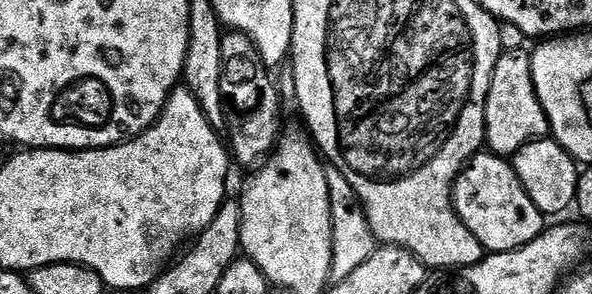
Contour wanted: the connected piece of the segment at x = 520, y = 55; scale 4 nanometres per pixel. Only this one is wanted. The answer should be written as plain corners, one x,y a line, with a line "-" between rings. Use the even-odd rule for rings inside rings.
504,52
495,65
491,91
487,97
487,140
490,153
510,159
519,150
551,134
551,125
545,108
537,96
531,71
531,55
527,52

